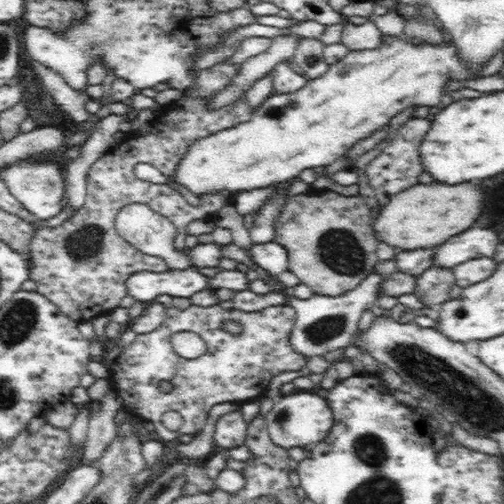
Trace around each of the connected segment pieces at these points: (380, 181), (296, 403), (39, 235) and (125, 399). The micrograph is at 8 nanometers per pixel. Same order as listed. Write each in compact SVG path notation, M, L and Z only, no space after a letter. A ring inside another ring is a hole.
M426 117L409 119L396 130L396 135L382 148L382 152L365 167L377 200L383 206L390 200L390 197L417 184L416 177L424 171L419 149L425 140L424 136L429 126L430 121Z
M318 388L302 389L282 396L279 401L274 402L271 410L265 416L265 421L272 442L286 450L293 446L306 447L324 440L334 424L326 392Z
M182 98L176 104L166 110L166 114L158 116L152 126L154 132L146 138L128 140L120 146L116 146L104 157L99 158L90 165L87 172L87 194L84 204L70 218L59 225L50 227L42 226L37 229L34 240L30 244L28 257L30 258L30 278L36 286L35 292L44 295L61 310L61 313L68 315L74 322L90 321L93 318L110 312L120 306L120 300L129 294L126 280L134 273L143 270L150 273L166 272L169 270L168 263L155 262L154 258L144 258L143 252L133 248L128 241L124 240L116 230L115 218L123 206L132 203L140 203L149 206L154 212L169 218L177 228L176 247L184 249L186 242L186 226L191 220L204 220L204 222L218 222L230 206L238 206L238 194L241 190L222 190L211 194L190 194L185 186L172 184L170 178L177 167L179 160L186 154L188 146L196 142L198 138L210 137L215 132L230 129L240 122L249 121L252 114L256 112L253 107L242 102L232 101L218 109L208 108L210 98ZM140 162L148 162L162 172L162 182L152 183L142 180L136 176L134 166Z
M227 304L212 306L190 305L186 310L180 310L174 306L167 307L166 316L162 324L146 334L137 334L135 340L121 349L118 357L115 357L108 368L108 381L121 400L121 409L138 416L150 429L154 430L159 438L165 440L176 439L180 434L196 434L203 429L210 409L215 404L233 402L237 405L254 402L262 399L266 394L267 386L278 378L282 372L299 371L307 359L298 354L290 343L290 332L295 325L296 311L290 304L269 306L264 309L246 312L234 309ZM235 322L241 326L238 332L230 332L224 324ZM176 332L195 332L207 344L207 349L198 358L184 358L173 349L171 343L172 334ZM162 382L168 382L171 388L164 392L160 388ZM164 412L179 412L183 423L176 432L168 432L162 429L160 418Z

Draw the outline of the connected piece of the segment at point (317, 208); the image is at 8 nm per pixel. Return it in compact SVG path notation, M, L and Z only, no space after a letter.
M310 190L284 199L284 204L273 222L273 241L286 249L288 268L297 276L298 282L307 284L320 296L340 297L355 290L362 280L372 274L379 261L376 256L379 241L372 233L373 220L364 196L347 197L334 191Z

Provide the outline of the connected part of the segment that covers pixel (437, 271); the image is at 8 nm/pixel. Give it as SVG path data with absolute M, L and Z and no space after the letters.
M434 266L415 276L414 296L426 307L437 307L450 299L450 288L456 284L450 267Z

